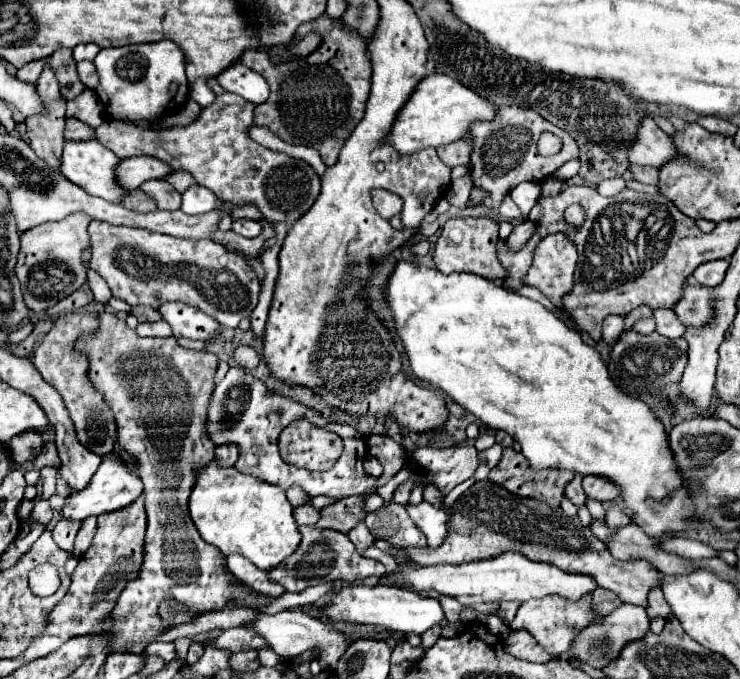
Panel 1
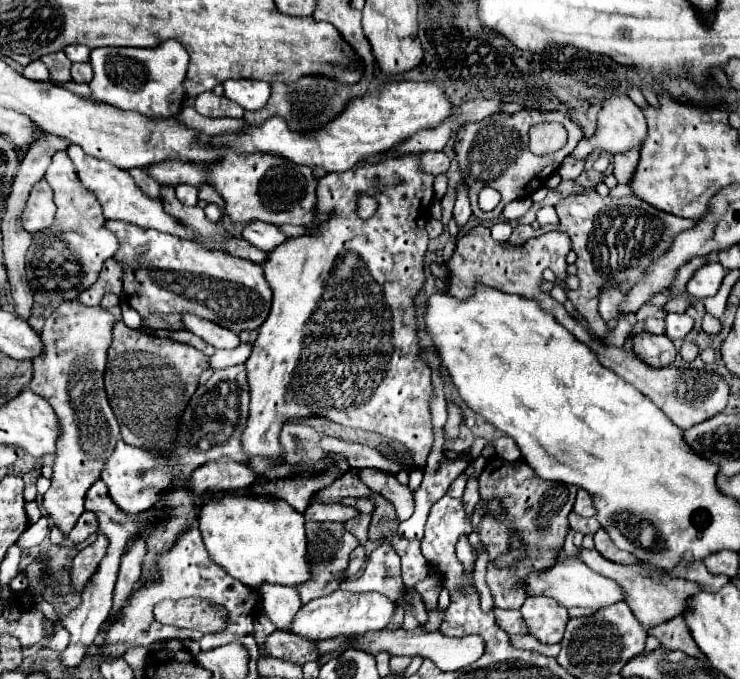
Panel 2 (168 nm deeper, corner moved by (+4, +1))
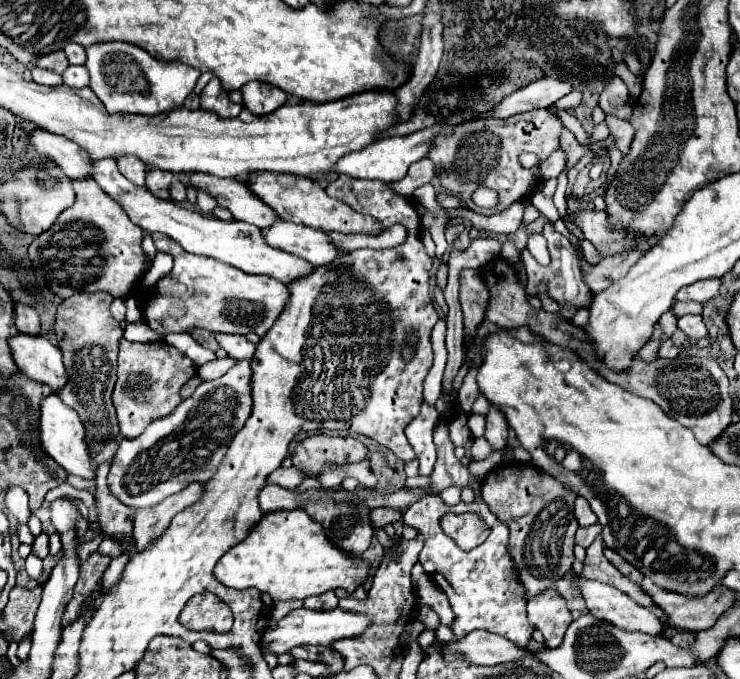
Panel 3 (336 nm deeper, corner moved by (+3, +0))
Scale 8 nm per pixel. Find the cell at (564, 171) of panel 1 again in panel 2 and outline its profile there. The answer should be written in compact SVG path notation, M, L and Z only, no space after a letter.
M614 96L604 102L602 112L598 114L598 132L590 140L582 140L570 154L574 160L584 160L594 148L602 148L610 154L624 154L632 148L640 148L646 138L646 118L642 108L638 108L628 96Z

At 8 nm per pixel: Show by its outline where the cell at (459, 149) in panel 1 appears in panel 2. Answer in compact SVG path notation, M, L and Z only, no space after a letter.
M440 150L440 152L424 152L422 154L422 170L430 172L430 174L442 174L450 168L450 156Z

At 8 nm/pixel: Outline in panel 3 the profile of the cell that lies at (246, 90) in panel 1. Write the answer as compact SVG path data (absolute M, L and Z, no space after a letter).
M247 83L247 87L243 87L241 93L243 93L245 107L253 115L269 115L281 105L289 103L291 99L291 95L287 95L285 91L279 91L279 87L271 87L265 83Z

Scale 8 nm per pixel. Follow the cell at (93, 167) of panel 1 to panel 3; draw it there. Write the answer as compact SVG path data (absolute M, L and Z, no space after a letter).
M115 159L93 161L93 179L99 183L99 187L103 187L103 191L111 199L115 199L123 207L123 211L129 215L129 219L135 225L139 225L143 231L163 233L163 235L171 237L173 241L177 241L189 253L213 257L217 261L233 265L233 267L237 267L245 273L251 273L251 275L275 277L277 281L281 281L285 285L289 285L289 283L293 283L301 277L307 277L315 269L305 259L271 247L261 237L261 229L255 227L255 225L249 225L249 223L243 223L243 221L231 221L231 223L221 221L221 219L215 219L211 215L203 215L203 213L197 213L193 209L181 207L173 201L165 201L165 199L159 199L159 197L151 195L151 191L147 191L145 185L133 185L131 181L127 181L119 173Z

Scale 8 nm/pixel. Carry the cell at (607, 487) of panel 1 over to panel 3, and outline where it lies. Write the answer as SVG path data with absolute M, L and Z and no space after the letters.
M577 497L575 499L575 517L577 517L577 521L579 521L581 527L589 527L589 525L595 525L597 523L595 513L591 511L587 499L583 499L583 497Z

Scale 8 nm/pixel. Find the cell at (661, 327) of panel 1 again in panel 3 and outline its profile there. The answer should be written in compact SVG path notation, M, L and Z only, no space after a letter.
M683 315L683 317L679 317L677 325L691 339L703 339L703 337L707 337L707 327L705 327L701 315Z

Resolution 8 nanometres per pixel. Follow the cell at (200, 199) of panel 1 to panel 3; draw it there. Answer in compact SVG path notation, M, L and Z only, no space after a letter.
M171 181L171 185L169 185L169 193L171 193L171 199L173 201L177 201L177 203L183 203L185 201L185 195L187 195L187 189L185 189L185 185L181 183L181 181Z

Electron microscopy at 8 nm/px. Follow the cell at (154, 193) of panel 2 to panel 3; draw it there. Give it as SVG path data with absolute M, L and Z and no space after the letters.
M123 155L117 159L117 167L119 171L135 185L145 185L145 163L135 159L135 157L129 157L129 155Z

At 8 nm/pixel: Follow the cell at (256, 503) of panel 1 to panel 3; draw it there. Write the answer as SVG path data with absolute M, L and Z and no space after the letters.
M293 509L267 513L251 529L249 537L243 543L235 545L235 549L227 551L227 555L219 559L213 575L225 587L239 591L255 587L271 595L273 601L289 601L321 595L339 587L347 593L353 593L367 581L369 571L369 561L335 547L319 523L315 523L303 509Z

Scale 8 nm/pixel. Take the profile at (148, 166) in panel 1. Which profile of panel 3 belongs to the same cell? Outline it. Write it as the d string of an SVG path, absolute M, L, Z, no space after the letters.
M187 175L195 187L211 191L221 207L227 207L237 221L269 229L279 221L279 215L267 207L247 185L237 179L211 179L211 175Z

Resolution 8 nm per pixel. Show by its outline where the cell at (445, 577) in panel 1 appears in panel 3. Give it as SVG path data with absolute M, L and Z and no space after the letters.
M575 575L575 585L583 593L587 609L593 617L603 619L623 631L647 633L653 637L663 635L663 625L659 619L633 599L627 599L627 595L623 595L619 589L599 581L583 579L579 575Z

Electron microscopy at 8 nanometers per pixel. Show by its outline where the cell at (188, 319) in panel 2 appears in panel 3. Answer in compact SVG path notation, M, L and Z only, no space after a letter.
M215 335L219 345L229 353L229 357L233 359L253 359L255 355L255 345L247 341L247 337L243 335Z

